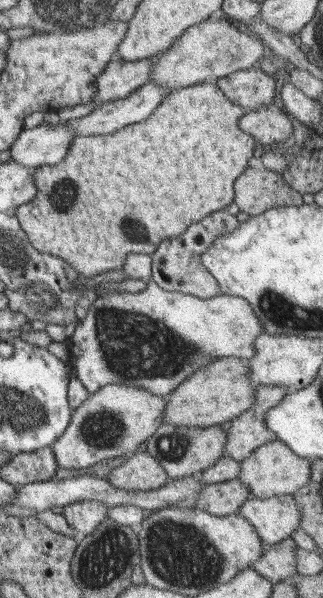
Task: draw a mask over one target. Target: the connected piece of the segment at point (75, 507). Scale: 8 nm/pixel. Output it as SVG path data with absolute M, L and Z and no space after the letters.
M99 499L73 502L64 506L62 515L80 537L89 535L107 517L109 507Z

